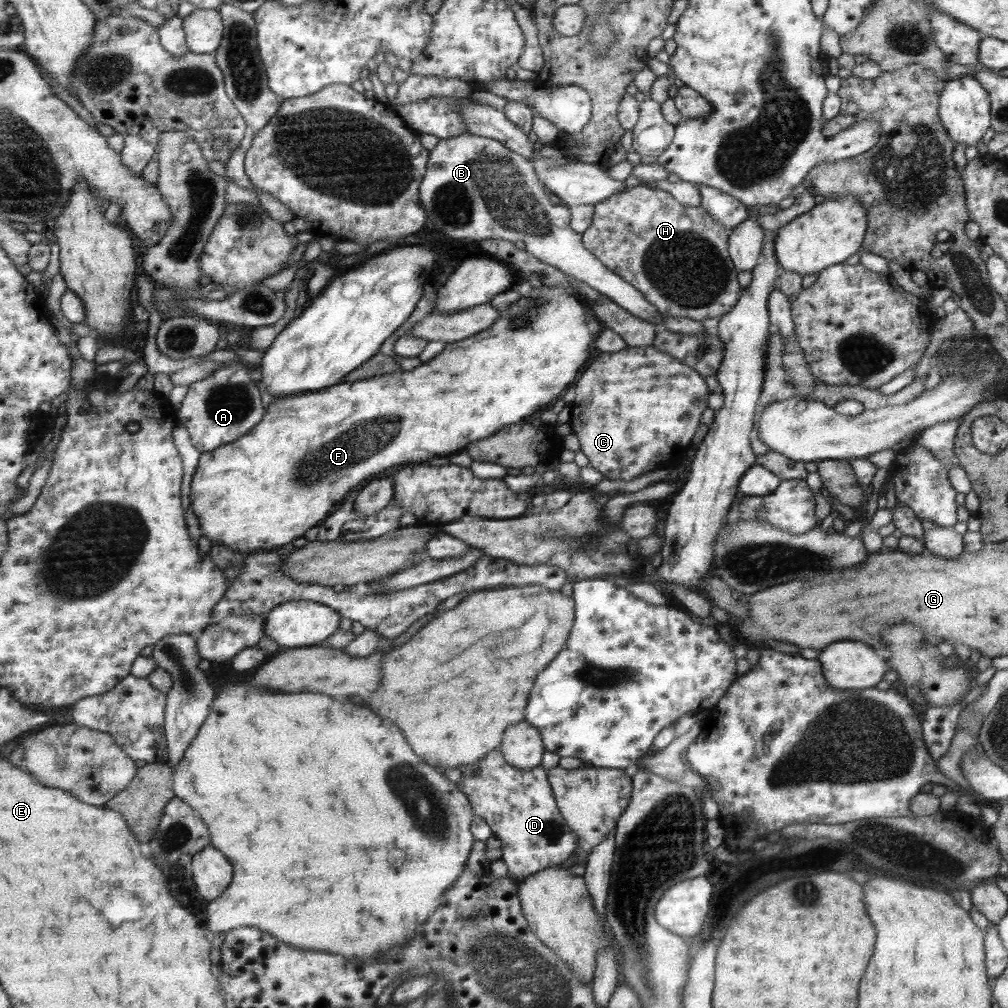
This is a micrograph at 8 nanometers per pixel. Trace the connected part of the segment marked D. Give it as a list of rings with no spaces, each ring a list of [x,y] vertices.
[[[497,751],[485,754],[476,763],[479,769],[473,776],[461,774],[461,781],[456,786],[469,799],[473,814],[481,817],[492,836],[499,840],[506,878],[521,881],[547,866],[568,865],[568,857],[578,848],[578,835],[571,833],[554,802],[545,768],[516,770]]]

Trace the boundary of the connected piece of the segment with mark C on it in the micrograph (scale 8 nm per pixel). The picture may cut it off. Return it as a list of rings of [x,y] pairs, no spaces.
[[[641,346],[641,347],[625,347],[619,352],[603,353],[600,352],[596,358],[593,358],[591,362],[584,367],[583,372],[579,375],[579,380],[575,382],[574,386],[575,400],[569,405],[569,419],[568,424],[570,430],[579,441],[579,449],[588,459],[588,465],[591,468],[597,470],[597,472],[603,475],[603,478],[611,480],[633,480],[637,476],[645,474],[651,470],[660,468],[670,468],[680,460],[681,456],[689,448],[691,438],[695,434],[695,428],[699,424],[699,416],[703,413],[705,408],[708,408],[708,394],[709,387],[706,384],[705,379],[698,374],[693,367],[687,366],[681,360],[674,359],[671,355],[666,355],[662,351],[657,350],[653,346]]]

